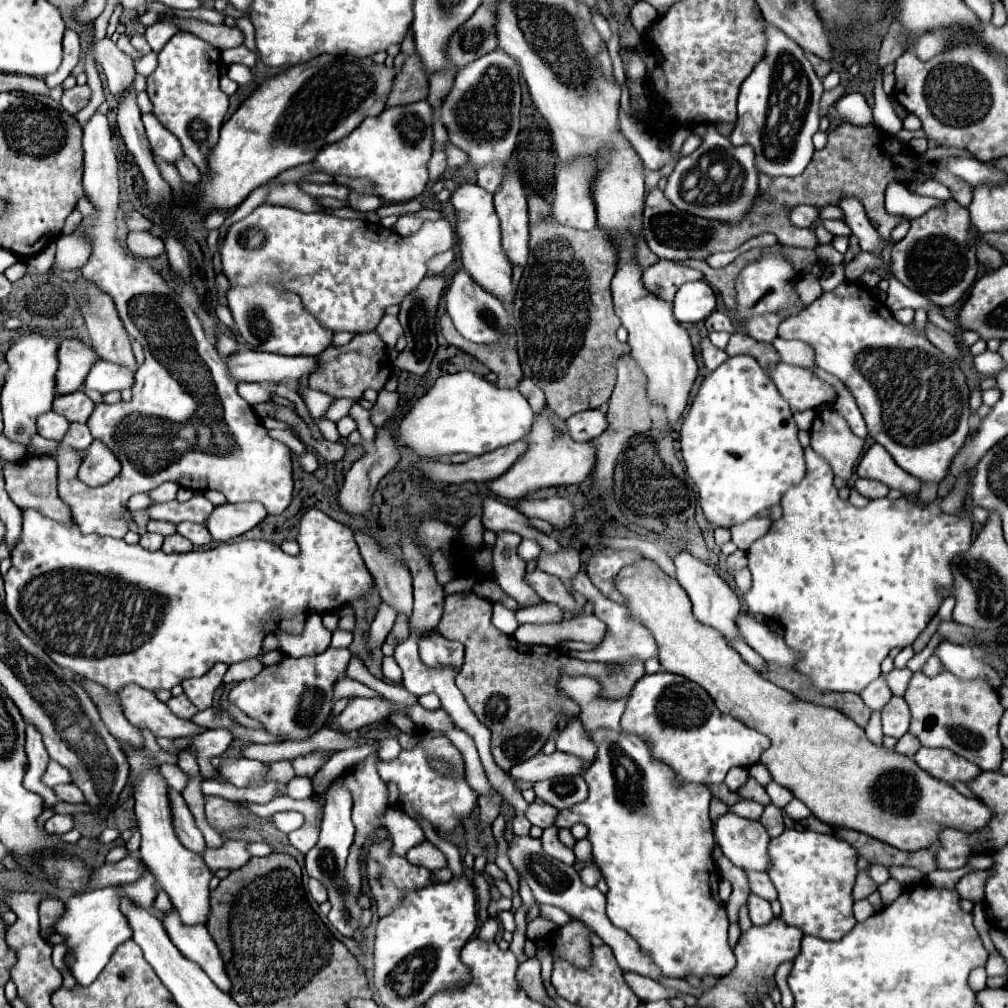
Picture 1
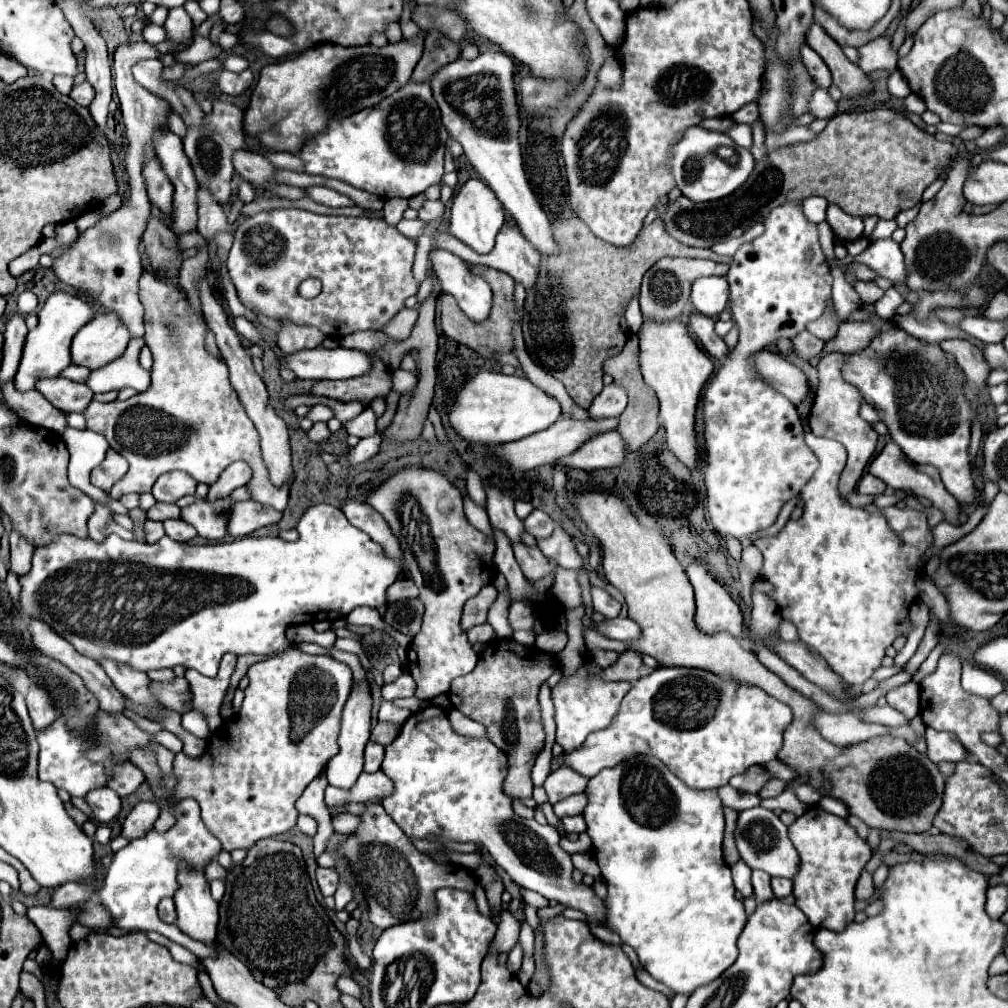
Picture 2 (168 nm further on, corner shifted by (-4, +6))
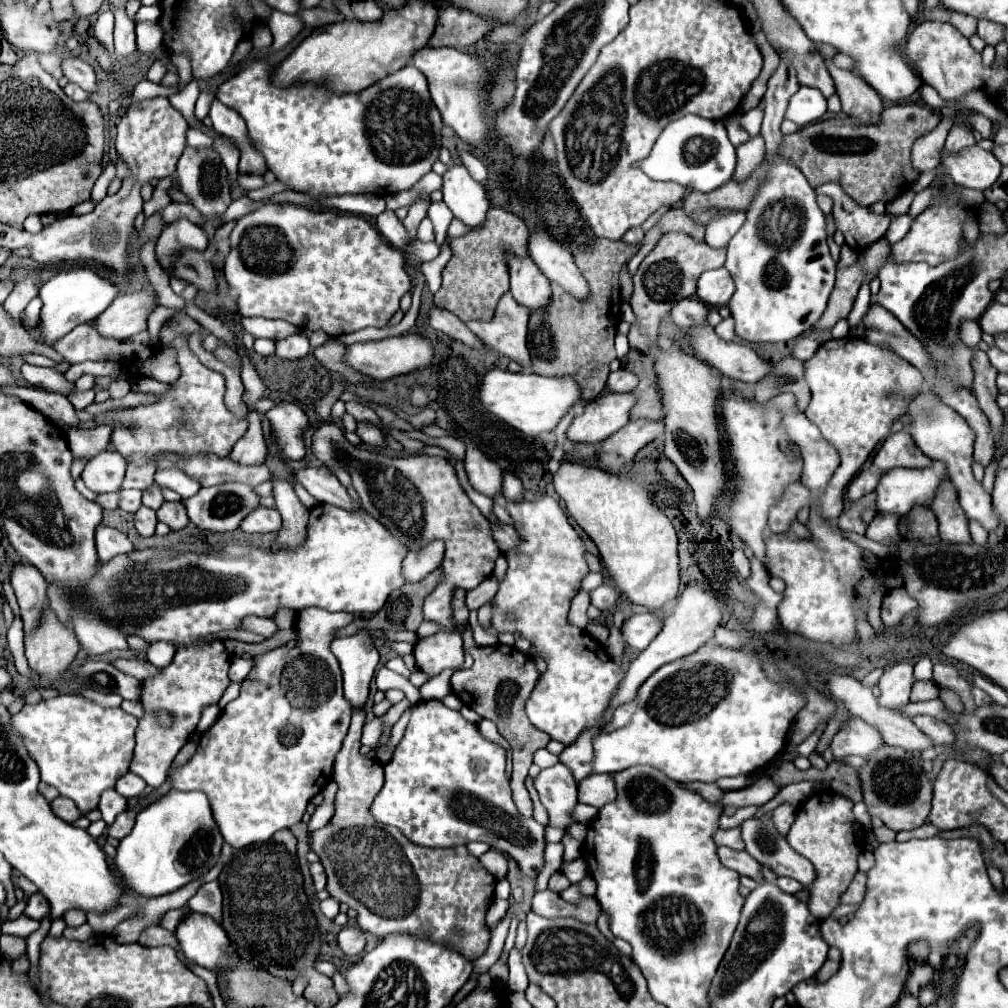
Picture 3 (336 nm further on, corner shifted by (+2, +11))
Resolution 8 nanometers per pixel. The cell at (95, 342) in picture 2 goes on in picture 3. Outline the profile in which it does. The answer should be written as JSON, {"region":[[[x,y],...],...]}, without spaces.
{"region":[[[148,290],[120,294],[98,318],[96,326],[104,338],[126,340],[146,330],[148,316],[156,310],[158,300]]]}

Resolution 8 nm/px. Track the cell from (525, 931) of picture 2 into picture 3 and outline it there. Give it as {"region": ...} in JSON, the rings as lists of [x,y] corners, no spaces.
{"region":[[[512,950],[512,952],[510,952],[508,966],[510,966],[508,986],[510,986],[514,992],[524,992],[524,990],[528,988],[528,976],[526,976],[526,970],[524,970],[524,966],[522,966],[520,950]]]}

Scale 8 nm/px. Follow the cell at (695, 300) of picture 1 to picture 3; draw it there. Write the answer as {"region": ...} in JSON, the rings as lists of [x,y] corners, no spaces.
{"region":[[[726,268],[708,270],[698,280],[698,296],[702,302],[710,306],[724,306],[730,302],[730,296],[734,294],[734,280]]]}

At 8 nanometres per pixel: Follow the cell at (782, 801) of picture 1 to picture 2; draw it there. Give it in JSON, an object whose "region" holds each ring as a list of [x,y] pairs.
{"region":[[[798,785],[798,787],[794,787],[794,793],[796,793],[796,797],[798,797],[802,803],[808,803],[808,805],[814,805],[814,803],[820,801],[818,791],[812,789],[810,785]]]}

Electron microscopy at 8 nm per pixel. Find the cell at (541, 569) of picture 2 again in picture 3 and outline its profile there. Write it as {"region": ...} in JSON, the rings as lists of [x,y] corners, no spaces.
{"region":[[[502,522],[490,524],[490,530],[492,530],[494,542],[498,544],[498,548],[500,548],[502,552],[506,552],[506,550],[510,550],[510,548],[516,548],[518,542],[520,542],[518,532],[516,532],[510,524],[502,524]]]}

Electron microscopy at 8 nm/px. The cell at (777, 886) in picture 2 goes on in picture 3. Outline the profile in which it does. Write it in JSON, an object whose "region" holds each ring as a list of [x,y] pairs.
{"region":[[[778,878],[776,884],[778,884],[784,892],[788,892],[788,894],[796,894],[796,892],[800,892],[800,890],[804,888],[804,886],[802,886],[798,880],[794,880],[794,878]]]}

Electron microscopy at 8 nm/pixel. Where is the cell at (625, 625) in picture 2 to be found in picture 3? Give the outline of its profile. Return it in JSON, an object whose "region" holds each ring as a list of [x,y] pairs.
{"region":[[[650,612],[634,614],[624,622],[622,636],[634,650],[642,652],[656,638],[662,626],[664,626],[664,620],[658,618],[656,614],[650,614]]]}

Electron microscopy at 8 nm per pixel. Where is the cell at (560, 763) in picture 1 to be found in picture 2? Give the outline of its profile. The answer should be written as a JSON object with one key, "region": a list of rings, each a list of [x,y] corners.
{"region":[[[658,667],[650,675],[632,683],[632,689],[620,705],[616,721],[608,729],[592,733],[580,749],[562,753],[562,767],[570,767],[590,779],[602,769],[618,765],[622,759],[648,753],[658,757],[688,787],[718,789],[728,785],[730,777],[746,771],[750,765],[762,765],[776,759],[776,753],[782,747],[782,731],[790,721],[792,711],[758,687],[736,685],[702,669]]]}

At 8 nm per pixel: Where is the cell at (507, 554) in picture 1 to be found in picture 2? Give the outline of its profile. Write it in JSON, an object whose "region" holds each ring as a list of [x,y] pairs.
{"region":[[[486,487],[486,493],[488,493],[486,513],[490,517],[492,527],[502,531],[510,539],[510,543],[522,541],[524,521],[518,519],[518,515],[514,513],[514,501],[496,487]]]}

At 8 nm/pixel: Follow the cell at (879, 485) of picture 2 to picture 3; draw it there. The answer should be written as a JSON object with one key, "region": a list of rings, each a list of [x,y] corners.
{"region":[[[862,470],[862,472],[850,482],[850,486],[848,486],[848,490],[846,490],[846,498],[848,498],[850,502],[860,500],[862,496],[874,492],[878,480],[880,480],[880,476],[874,474],[872,470]]]}

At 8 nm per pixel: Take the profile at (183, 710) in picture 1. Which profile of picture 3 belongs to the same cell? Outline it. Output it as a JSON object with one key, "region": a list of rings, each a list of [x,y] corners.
{"region":[[[116,658],[116,660],[112,660],[112,664],[114,664],[120,672],[130,674],[130,676],[138,678],[140,682],[144,682],[146,678],[152,678],[152,676],[158,674],[158,668],[152,666],[152,664],[146,662],[146,660],[126,660],[126,658]]]}

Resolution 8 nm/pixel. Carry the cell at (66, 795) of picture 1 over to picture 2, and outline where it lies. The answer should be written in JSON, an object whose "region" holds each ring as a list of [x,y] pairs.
{"region":[[[108,787],[94,789],[84,799],[90,805],[94,819],[100,821],[100,823],[112,821],[118,815],[118,811],[120,811],[120,797],[112,789],[108,789]]]}

